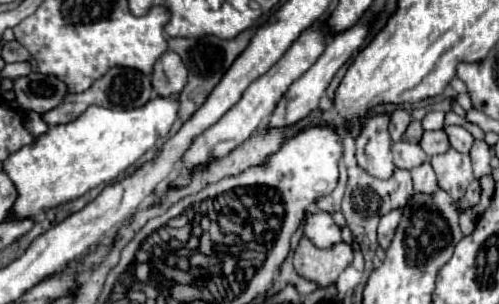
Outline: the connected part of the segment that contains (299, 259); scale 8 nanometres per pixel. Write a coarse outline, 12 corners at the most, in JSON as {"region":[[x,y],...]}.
{"region":[[298,242],[294,268],[318,286],[334,284],[352,264],[352,248]]}

